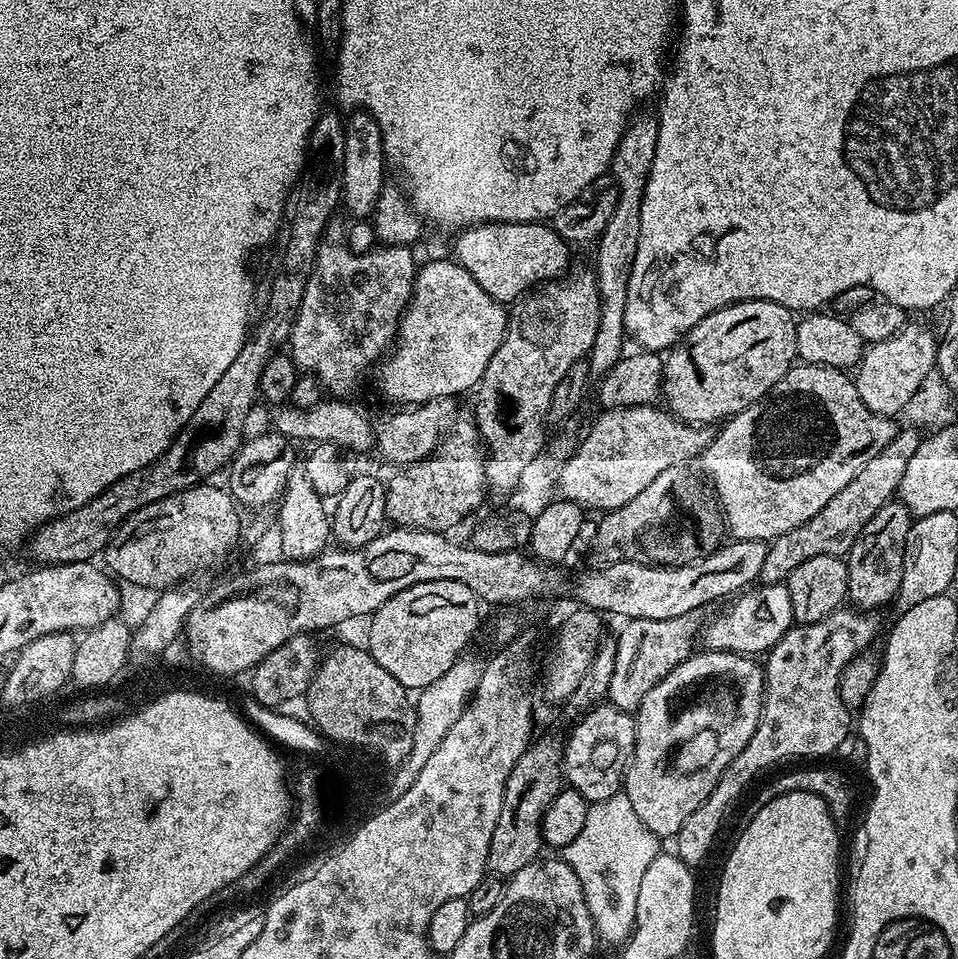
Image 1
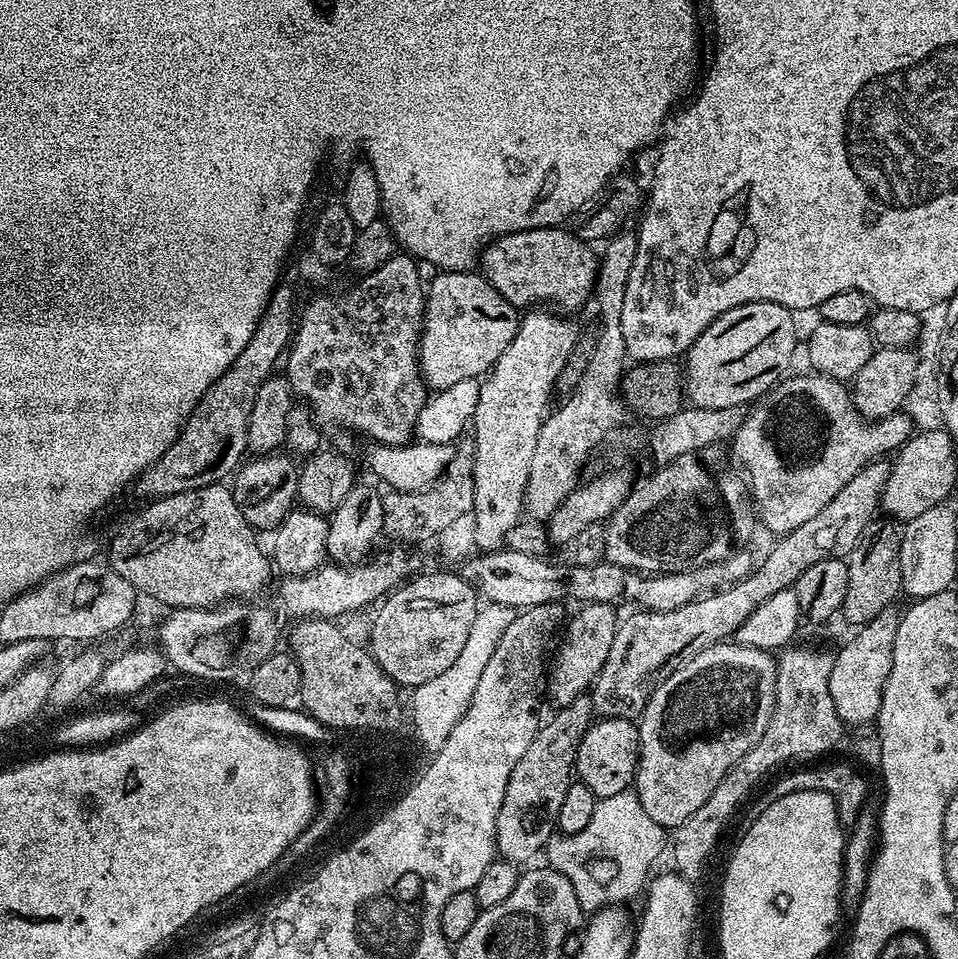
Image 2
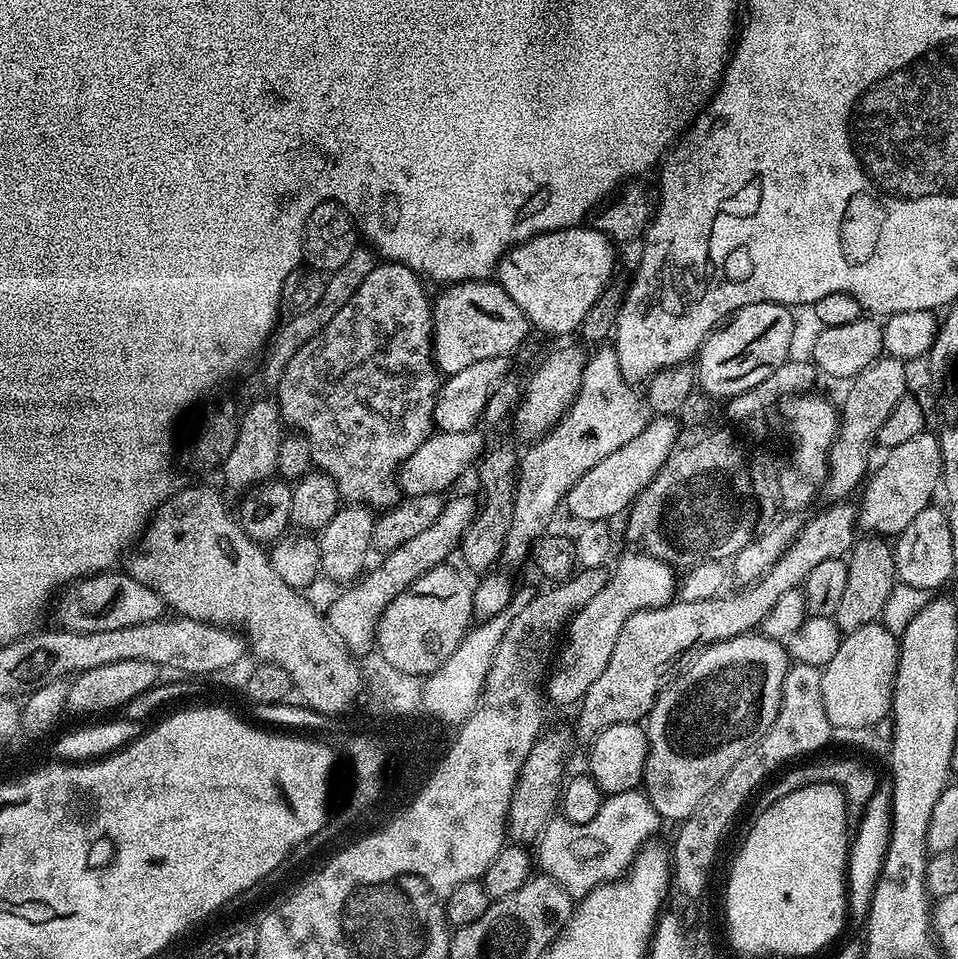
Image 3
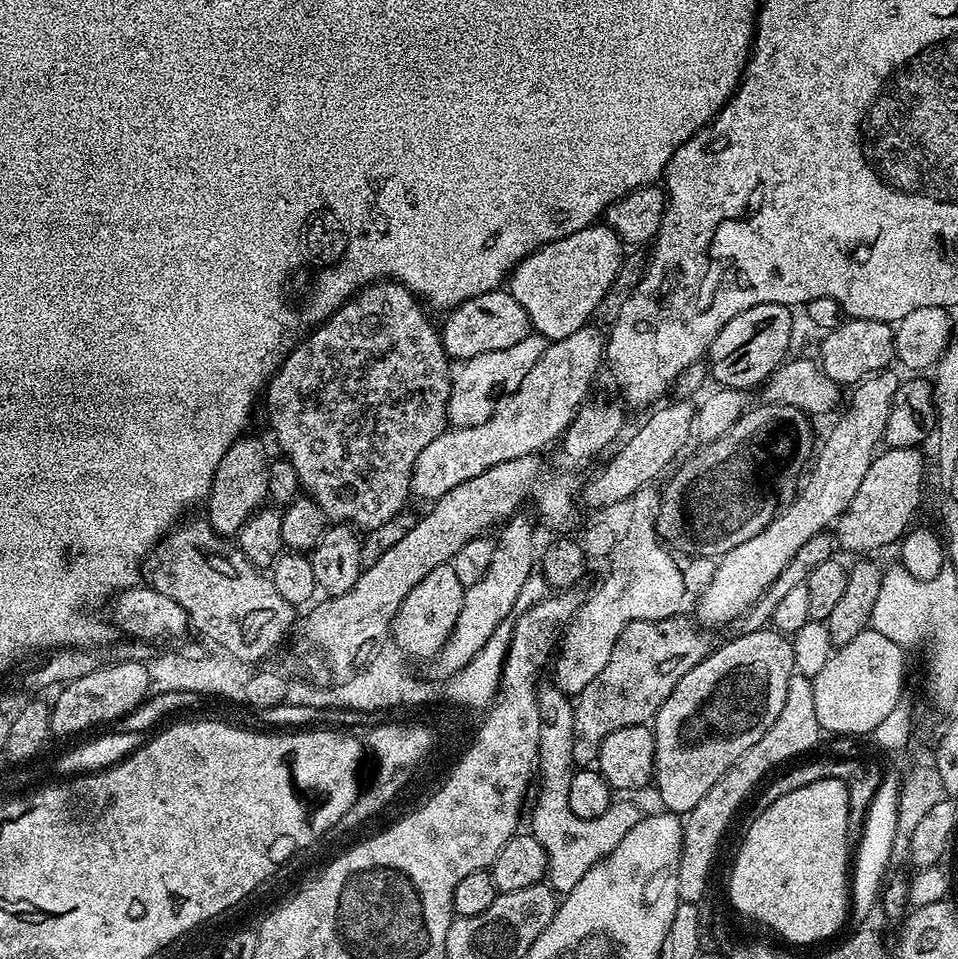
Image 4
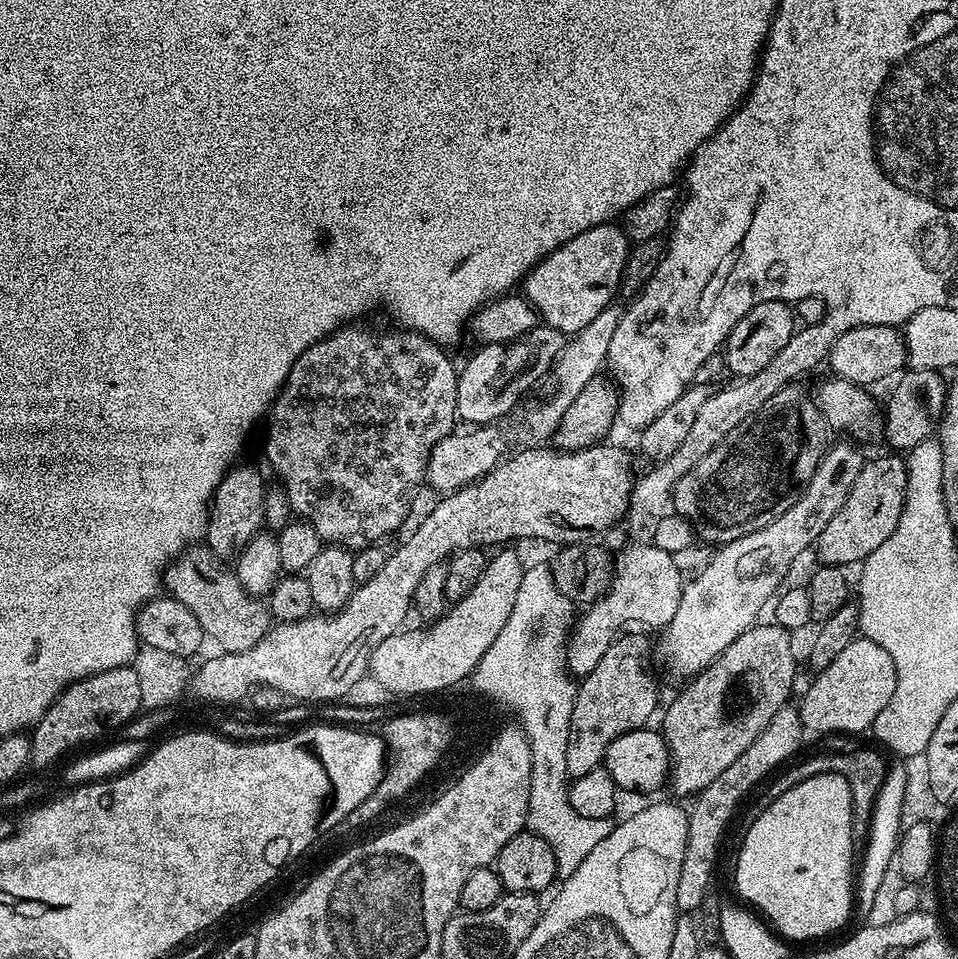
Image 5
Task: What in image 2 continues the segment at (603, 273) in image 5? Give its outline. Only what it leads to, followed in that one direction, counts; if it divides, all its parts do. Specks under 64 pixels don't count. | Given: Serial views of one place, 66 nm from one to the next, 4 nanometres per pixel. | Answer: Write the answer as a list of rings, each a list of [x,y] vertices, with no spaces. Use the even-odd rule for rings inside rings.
[[[531,228],[496,237],[479,257],[482,275],[518,310],[529,306],[555,306],[560,310],[582,307],[587,300],[589,303],[596,286],[598,252],[589,241],[579,240],[575,231],[566,229]]]

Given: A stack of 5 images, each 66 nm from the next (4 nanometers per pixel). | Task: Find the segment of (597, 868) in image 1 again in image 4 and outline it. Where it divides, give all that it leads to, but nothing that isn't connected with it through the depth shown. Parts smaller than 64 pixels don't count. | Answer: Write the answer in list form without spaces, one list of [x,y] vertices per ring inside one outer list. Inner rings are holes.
[[[541,687],[538,692],[540,703],[540,754],[538,757],[538,784],[536,805],[532,808],[531,835],[542,842],[548,855],[547,883],[557,893],[566,894],[582,882],[582,878],[600,860],[605,860],[622,842],[624,835],[642,818],[631,799],[620,798],[598,818],[578,818],[568,805],[568,778],[574,768],[572,759],[572,735],[574,734],[573,701],[559,688]]]

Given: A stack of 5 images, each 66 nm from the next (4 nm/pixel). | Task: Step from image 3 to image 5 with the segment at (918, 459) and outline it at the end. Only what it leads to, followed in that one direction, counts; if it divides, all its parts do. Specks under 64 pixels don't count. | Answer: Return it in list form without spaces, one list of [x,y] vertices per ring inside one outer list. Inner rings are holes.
[[[899,455],[880,456],[877,460],[869,459],[863,470],[858,474],[850,494],[846,494],[846,502],[830,522],[826,522],[826,530],[818,534],[814,545],[814,553],[824,566],[859,565],[890,534],[894,534],[894,526],[902,518],[902,506],[906,502],[908,489],[908,466]]]

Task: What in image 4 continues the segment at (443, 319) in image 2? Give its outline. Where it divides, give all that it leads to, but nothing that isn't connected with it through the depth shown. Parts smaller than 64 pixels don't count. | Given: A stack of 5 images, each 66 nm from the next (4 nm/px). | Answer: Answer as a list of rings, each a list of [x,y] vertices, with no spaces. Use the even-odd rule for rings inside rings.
[[[507,290],[478,294],[451,309],[445,316],[448,317],[444,320],[444,328],[442,324],[444,349],[456,362],[471,362],[478,354],[516,348],[530,333],[526,310],[518,306]]]

